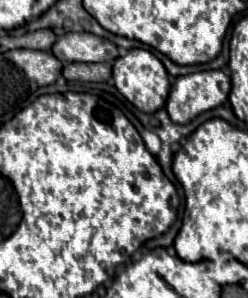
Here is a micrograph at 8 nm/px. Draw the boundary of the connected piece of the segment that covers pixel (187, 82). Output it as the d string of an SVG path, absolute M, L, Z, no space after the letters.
M199 71L177 77L169 99L167 113L175 123L189 123L199 113L223 105L229 97L231 81L223 71Z

